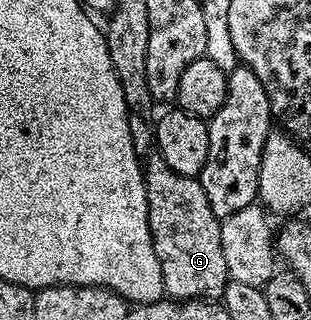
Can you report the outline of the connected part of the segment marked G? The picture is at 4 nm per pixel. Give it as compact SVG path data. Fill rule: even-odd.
M159 153L143 160L148 224L154 253L162 265L164 295L173 301L218 301L230 281L222 254L220 220L202 189L199 178L179 175L166 165Z

